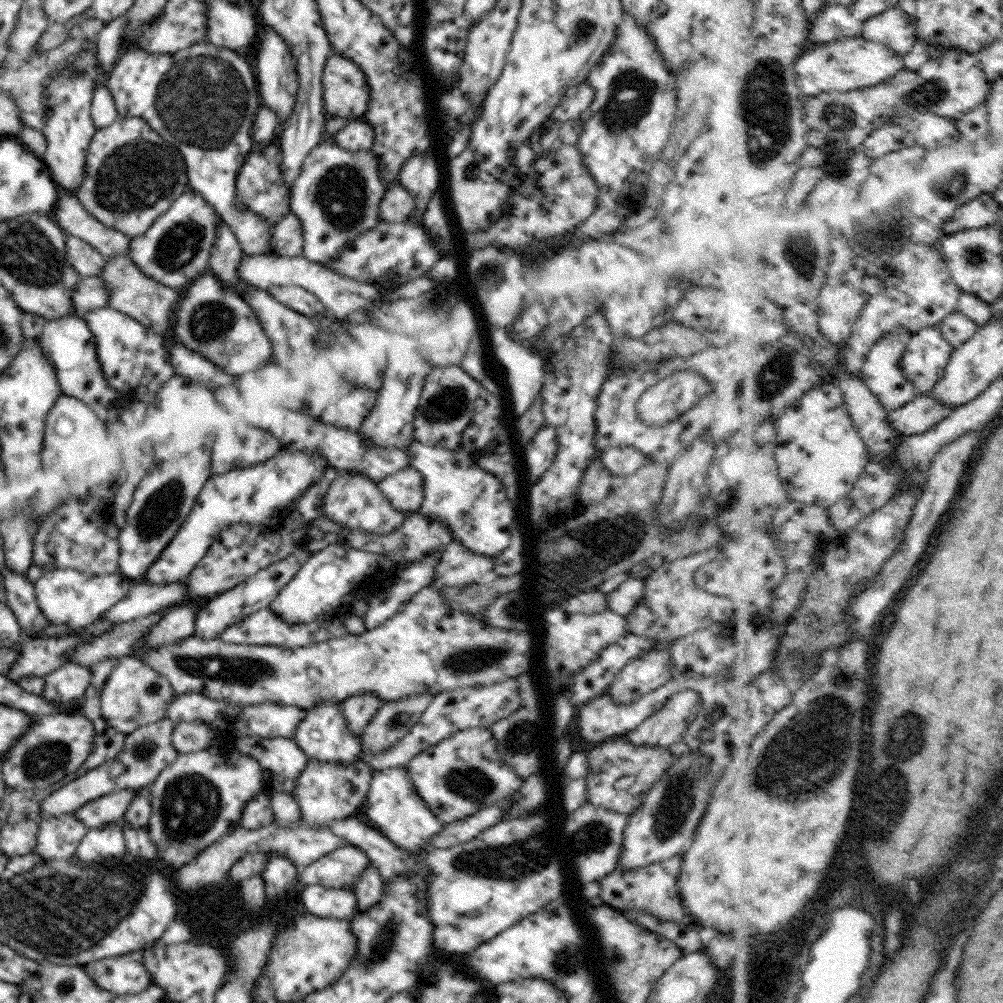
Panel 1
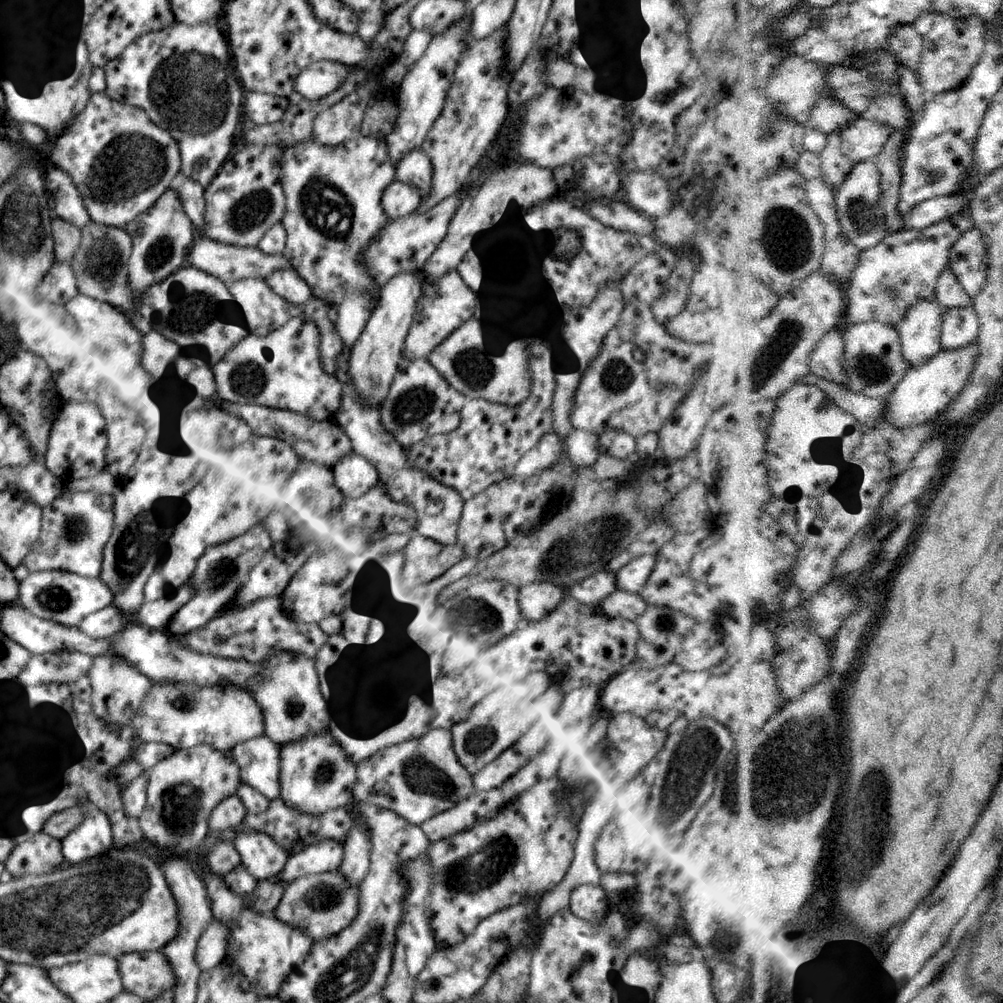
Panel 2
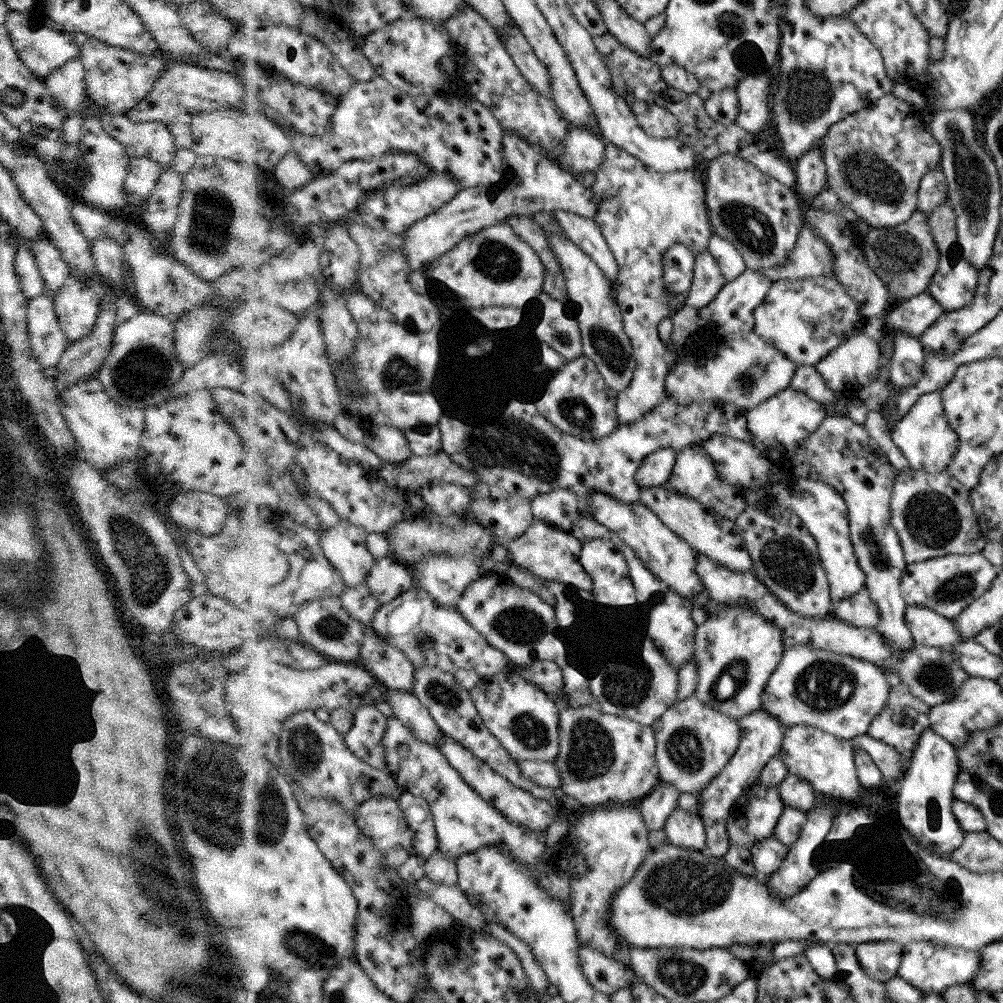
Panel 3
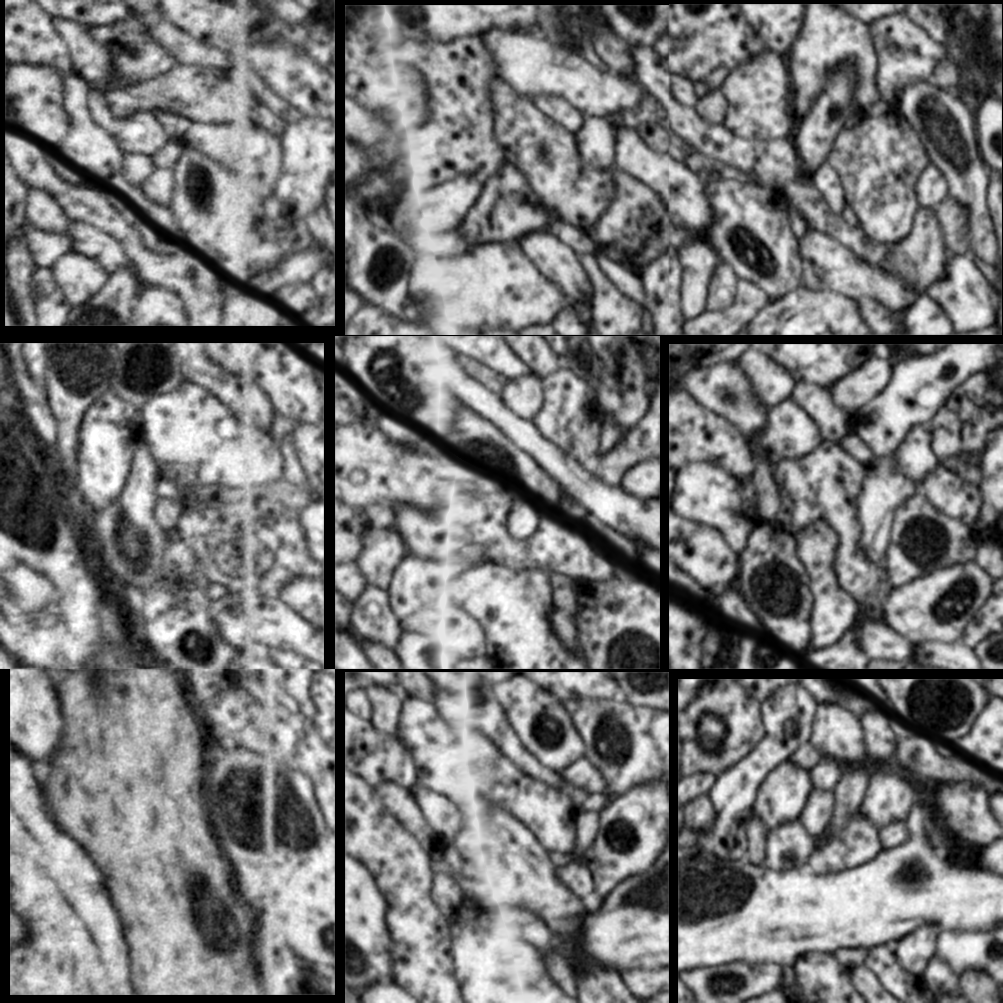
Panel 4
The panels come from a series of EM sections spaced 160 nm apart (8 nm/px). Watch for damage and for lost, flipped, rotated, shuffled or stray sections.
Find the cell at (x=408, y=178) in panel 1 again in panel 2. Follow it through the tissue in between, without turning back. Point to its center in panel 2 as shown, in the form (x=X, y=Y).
(x=423, y=93)

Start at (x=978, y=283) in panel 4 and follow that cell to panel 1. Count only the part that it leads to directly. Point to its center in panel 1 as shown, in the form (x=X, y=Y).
(x=91, y=294)

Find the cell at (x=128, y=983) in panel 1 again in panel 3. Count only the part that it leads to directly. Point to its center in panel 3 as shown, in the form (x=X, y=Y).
(x=930, y=970)

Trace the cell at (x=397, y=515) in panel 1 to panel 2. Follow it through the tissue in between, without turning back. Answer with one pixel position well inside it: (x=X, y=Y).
(x=311, y=491)

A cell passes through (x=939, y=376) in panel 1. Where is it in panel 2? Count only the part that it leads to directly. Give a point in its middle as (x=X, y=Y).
(x=921, y=334)

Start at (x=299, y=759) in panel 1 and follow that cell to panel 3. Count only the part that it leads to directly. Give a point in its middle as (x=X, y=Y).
(x=760, y=736)

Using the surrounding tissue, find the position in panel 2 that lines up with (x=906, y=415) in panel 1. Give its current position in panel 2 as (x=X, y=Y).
(x=897, y=411)

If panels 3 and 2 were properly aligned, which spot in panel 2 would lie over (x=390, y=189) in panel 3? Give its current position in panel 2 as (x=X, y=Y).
(x=605, y=183)

